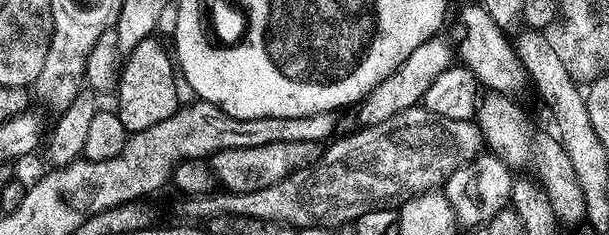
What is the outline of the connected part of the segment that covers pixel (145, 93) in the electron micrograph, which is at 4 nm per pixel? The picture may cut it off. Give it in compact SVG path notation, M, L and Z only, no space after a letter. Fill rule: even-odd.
M148 37L142 40L138 46L130 50L131 57L126 58L125 64L119 72L119 107L117 113L121 117L121 125L125 125L128 133L149 129L166 118L173 117L181 104L178 101L176 86L174 85L174 73L177 70L172 56L155 40Z

